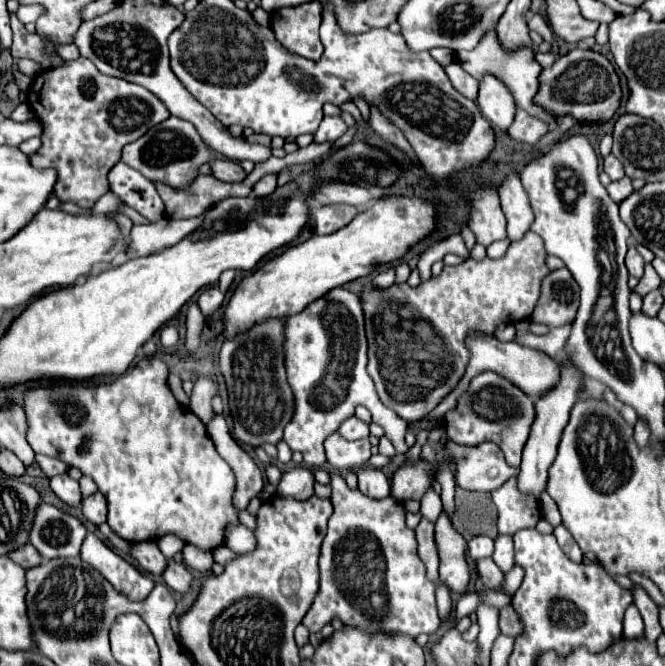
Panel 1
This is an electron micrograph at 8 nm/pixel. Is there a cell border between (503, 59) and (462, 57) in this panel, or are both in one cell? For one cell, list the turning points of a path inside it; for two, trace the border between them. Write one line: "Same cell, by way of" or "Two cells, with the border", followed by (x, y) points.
Same cell, by way of (477, 60)

